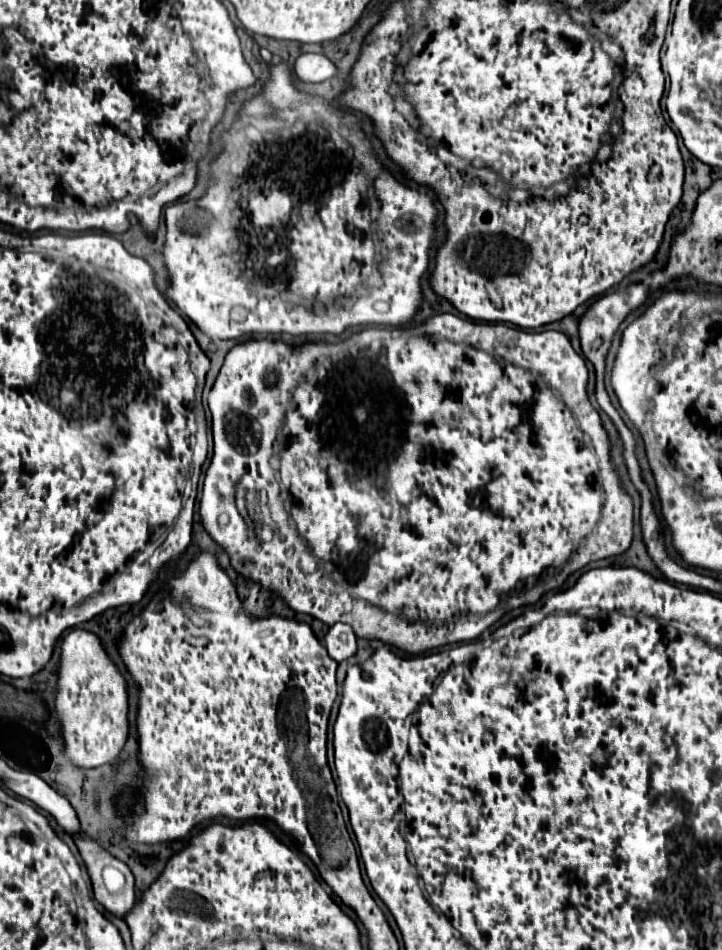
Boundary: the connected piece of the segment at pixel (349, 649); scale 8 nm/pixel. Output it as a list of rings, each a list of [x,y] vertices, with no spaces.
[[[335,623],[333,627],[329,627],[327,635],[325,635],[325,647],[329,651],[329,655],[341,663],[349,657],[355,655],[357,651],[357,643],[355,643],[355,633],[351,631],[349,625],[345,623]]]

